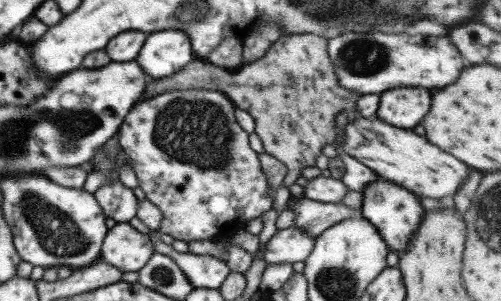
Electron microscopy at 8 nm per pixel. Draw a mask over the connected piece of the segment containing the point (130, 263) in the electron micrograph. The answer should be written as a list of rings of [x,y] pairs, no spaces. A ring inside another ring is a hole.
[[[117,223],[108,230],[101,247],[101,258],[120,271],[138,271],[149,262],[154,253],[153,244],[148,235],[132,228],[129,223]]]

